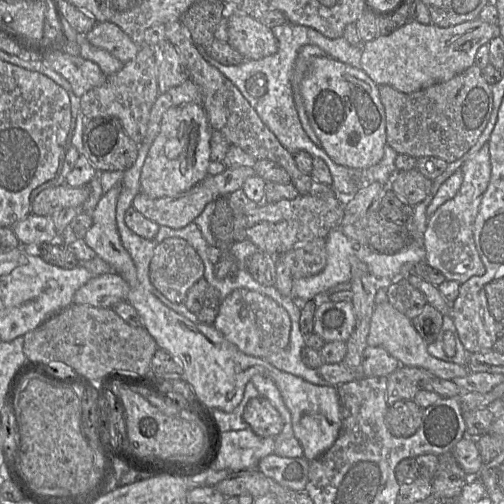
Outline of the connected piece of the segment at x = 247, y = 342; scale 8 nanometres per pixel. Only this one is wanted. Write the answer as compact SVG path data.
M239 288L221 301L213 326L244 354L266 358L288 345L291 320L286 310L272 298Z

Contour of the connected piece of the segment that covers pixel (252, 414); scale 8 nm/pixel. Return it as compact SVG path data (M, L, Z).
M258 396L248 401L243 420L255 434L275 438L283 429L283 419L277 409L265 397Z

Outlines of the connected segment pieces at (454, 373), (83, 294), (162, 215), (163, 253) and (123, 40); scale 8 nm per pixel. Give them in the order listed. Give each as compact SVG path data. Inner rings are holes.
M388 300L376 303L374 306L367 345L384 348L399 361L401 366L423 368L443 380L464 377L470 372L466 365L445 362L430 355L427 351L427 343L418 334L411 319L394 308Z
M111 272L104 275L93 276L75 292L73 304L86 304L97 308L111 308L118 302L127 301L128 293L128 283L119 274Z
M201 182L172 197L151 198L139 193L132 206L160 226L180 229L193 222L205 206L217 197Z
M167 238L154 249L149 276L154 287L169 301L184 304L190 288L204 277L204 264L187 241Z
M110 21L96 23L85 36L93 46L108 51L124 64L133 60L140 50L119 26Z

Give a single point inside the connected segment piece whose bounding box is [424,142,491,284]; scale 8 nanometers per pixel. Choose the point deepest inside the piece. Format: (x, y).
(449, 244)

